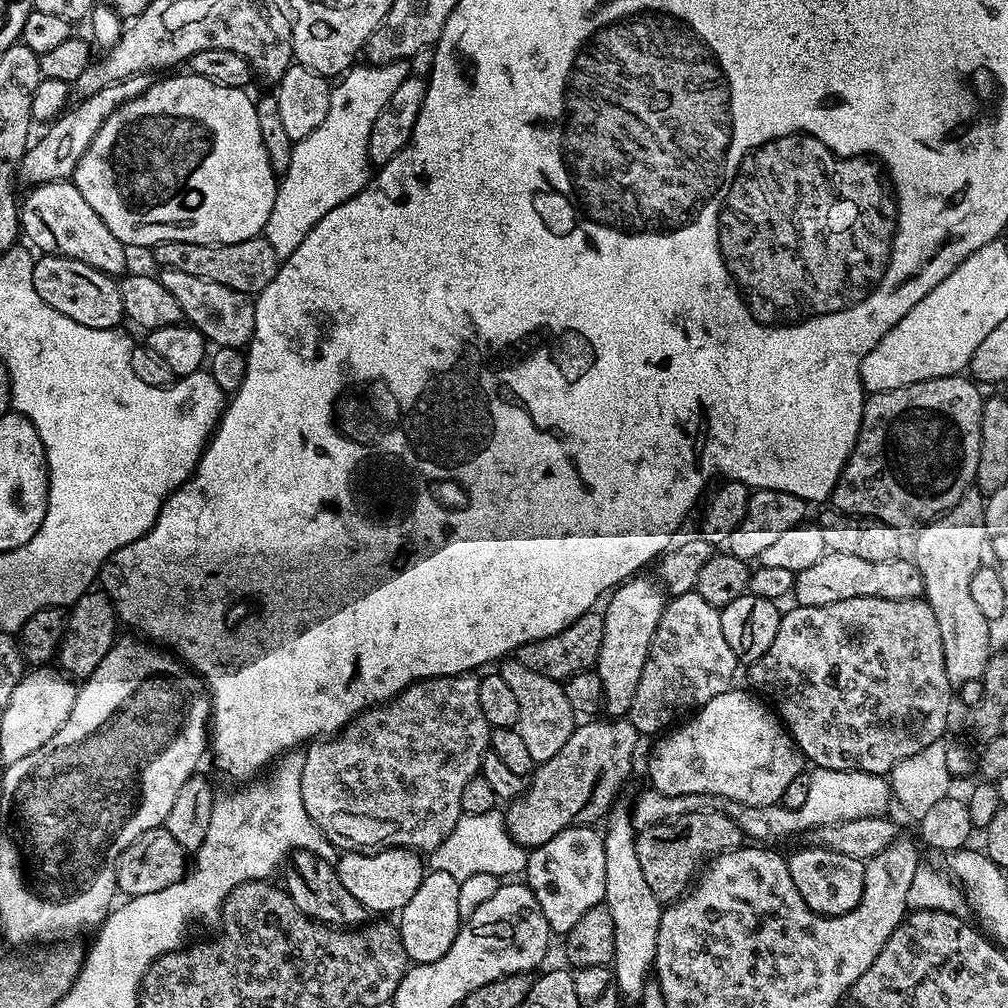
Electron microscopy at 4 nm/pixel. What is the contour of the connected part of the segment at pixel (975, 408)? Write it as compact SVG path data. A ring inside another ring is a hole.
M957 374L871 393L864 402L856 447L848 455L832 491L831 507L846 516L866 516L901 530L923 526L951 510L976 479L982 406L986 399L985 393L980 391L982 388L977 381Z

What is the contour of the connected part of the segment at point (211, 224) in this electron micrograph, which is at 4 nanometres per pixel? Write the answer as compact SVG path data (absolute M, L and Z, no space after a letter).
M168 74L165 80L157 79L144 93L138 98L134 98L130 102L126 102L122 106L118 106L118 110L114 110L110 114L110 118L106 118L102 122L102 126L98 130L98 134L94 134L94 138L90 142L90 146L86 150L86 154L82 154L82 158L78 162L76 171L74 173L74 183L76 189L82 194L82 198L86 198L86 202L90 202L90 207L93 208L94 214L98 214L98 218L102 218L102 222L106 222L106 226L110 226L110 234L114 234L114 238L118 238L126 246L131 246L133 249L145 248L151 249L153 246L166 242L167 240L177 240L178 242L198 242L199 244L237 244L246 238L254 238L263 233L266 226L266 218L270 218L270 210L274 206L274 198L276 197L276 189L278 187L277 173L273 172L270 166L270 158L266 154L266 146L262 146L262 134L258 130L258 114L256 113L255 99L242 88L231 88L230 86L222 86L210 82L201 76L194 76L191 74L183 74L184 76L172 76L176 74Z

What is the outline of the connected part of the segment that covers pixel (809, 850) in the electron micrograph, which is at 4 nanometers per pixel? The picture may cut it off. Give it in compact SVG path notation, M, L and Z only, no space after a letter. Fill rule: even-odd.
M803 847L789 855L787 861L790 878L794 878L794 886L798 886L806 906L823 916L841 916L854 910L862 898L865 861L846 858L846 854L831 852L829 848Z

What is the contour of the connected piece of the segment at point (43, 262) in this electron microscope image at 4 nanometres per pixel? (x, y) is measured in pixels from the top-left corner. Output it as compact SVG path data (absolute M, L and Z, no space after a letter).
M44 254L36 260L32 277L34 290L38 290L42 302L54 306L58 314L82 322L82 326L114 328L121 323L119 320L125 319L119 283L106 273L94 270L94 266L86 266L86 262Z

